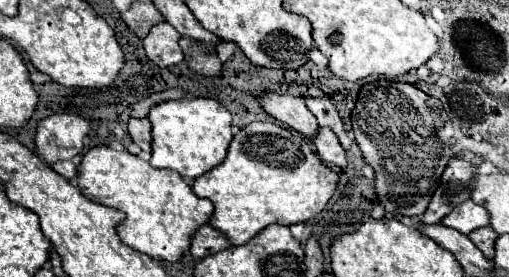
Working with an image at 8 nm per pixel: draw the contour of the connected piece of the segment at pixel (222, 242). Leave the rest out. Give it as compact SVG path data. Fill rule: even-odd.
M206 224L206 226L202 226L202 228L194 234L192 246L190 246L190 254L192 254L196 260L202 260L204 256L216 254L216 252L226 250L226 248L230 248L230 246L232 246L230 240L226 240L226 236L224 236L220 230L216 230L216 228L212 228L210 224Z

